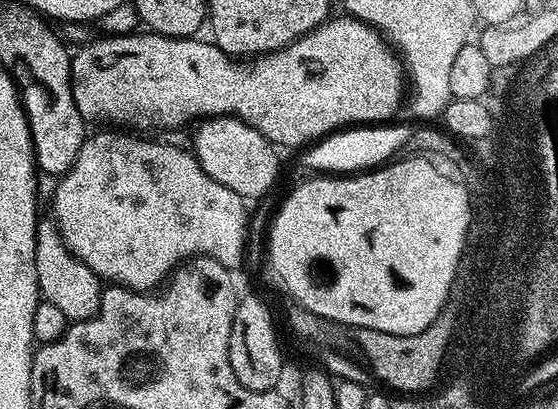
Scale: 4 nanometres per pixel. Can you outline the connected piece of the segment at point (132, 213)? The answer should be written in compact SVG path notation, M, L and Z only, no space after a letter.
M108 131L112 133L96 133L85 136L82 147L78 151L78 159L66 171L64 176L55 182L56 194L52 197L52 213L56 223L56 229L62 235L65 247L74 254L94 275L100 277L101 282L121 285L127 289L139 289L152 291L163 286L172 276L177 265L185 262L190 257L213 257L218 263L222 263L229 271L236 268L244 261L244 244L248 241L248 209L245 198L239 197L230 187L218 183L218 179L212 179L200 166L200 160L195 152L179 149L176 145L167 145L164 141L147 141L147 136L133 135L128 131Z

